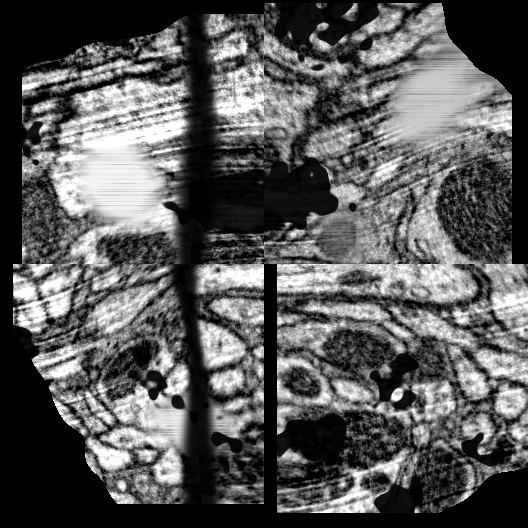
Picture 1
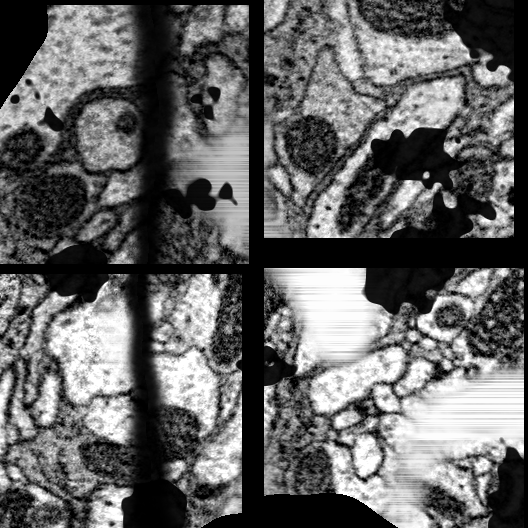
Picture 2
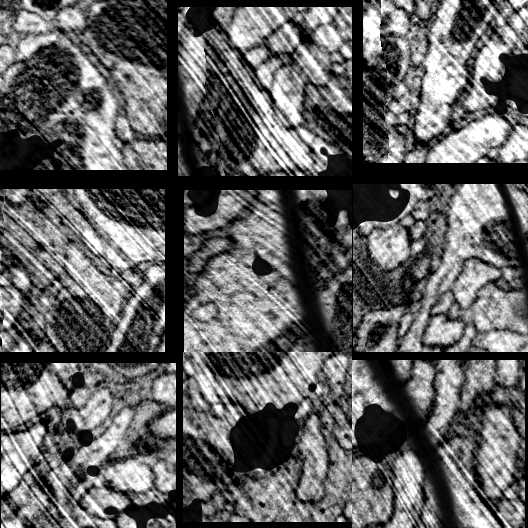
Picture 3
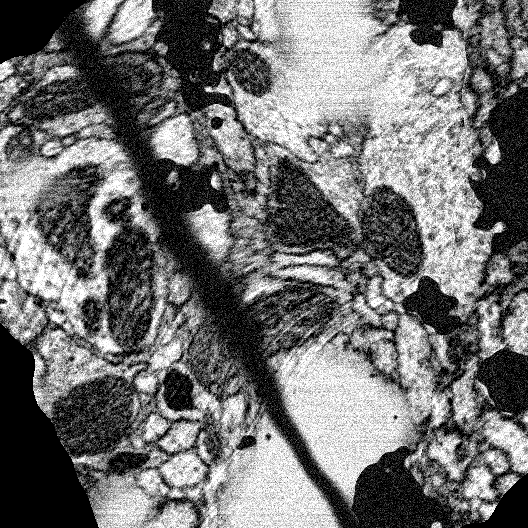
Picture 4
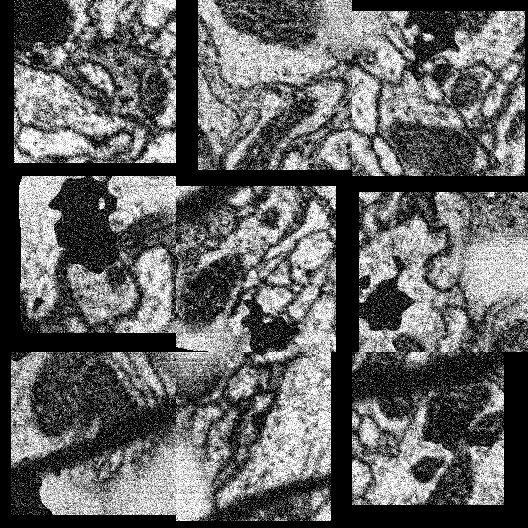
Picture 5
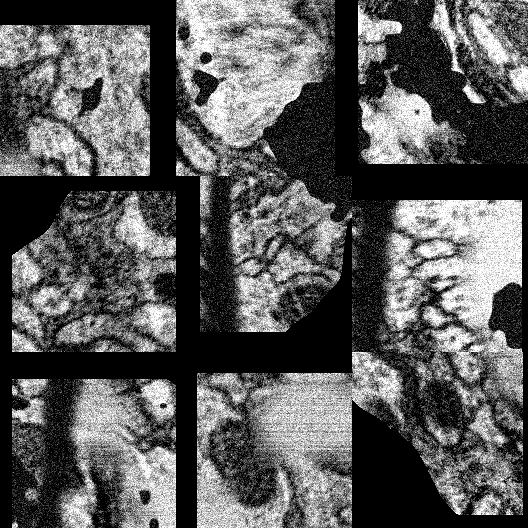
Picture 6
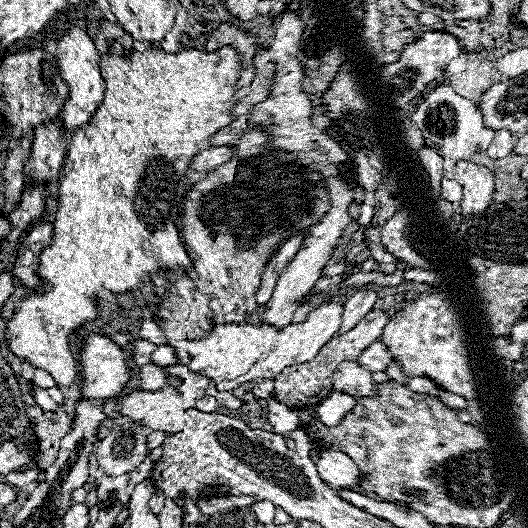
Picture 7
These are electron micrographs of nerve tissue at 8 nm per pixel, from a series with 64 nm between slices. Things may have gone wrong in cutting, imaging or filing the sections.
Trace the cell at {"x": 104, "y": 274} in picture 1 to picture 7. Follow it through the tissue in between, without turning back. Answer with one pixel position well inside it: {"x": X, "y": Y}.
{"x": 207, "y": 404}

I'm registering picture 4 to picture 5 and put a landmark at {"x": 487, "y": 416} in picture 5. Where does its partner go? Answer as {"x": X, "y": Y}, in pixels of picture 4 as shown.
{"x": 101, "y": 315}

